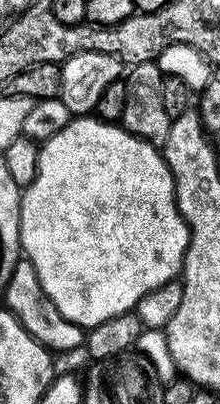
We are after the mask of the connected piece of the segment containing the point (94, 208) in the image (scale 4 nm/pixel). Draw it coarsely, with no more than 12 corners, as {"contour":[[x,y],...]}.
{"contour":[[71,117],[41,143],[18,237],[83,328],[179,277],[159,147]]}

